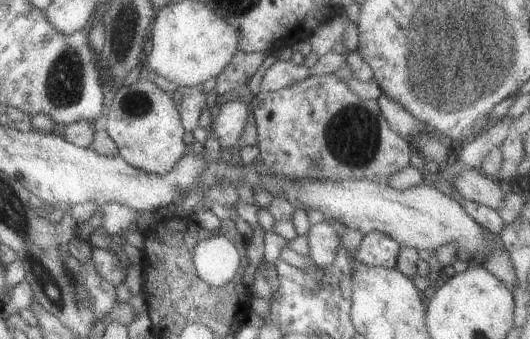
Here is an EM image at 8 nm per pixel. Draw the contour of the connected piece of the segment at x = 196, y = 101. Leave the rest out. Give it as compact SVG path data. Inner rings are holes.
M202 85L178 86L170 96L183 131L192 132L197 127L201 110L205 107L206 94L203 93Z

